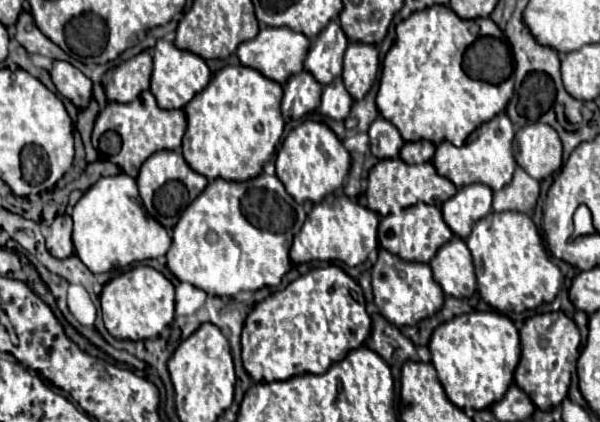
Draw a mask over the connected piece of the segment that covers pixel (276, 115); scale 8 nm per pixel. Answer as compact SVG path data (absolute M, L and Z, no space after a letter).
M242 65L220 69L208 87L184 107L187 127L182 155L190 169L206 179L222 177L226 181L246 181L260 175L264 163L272 159L282 139L284 119L280 101L282 87L258 71Z

